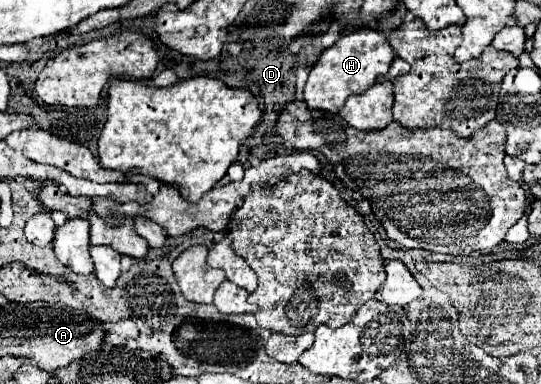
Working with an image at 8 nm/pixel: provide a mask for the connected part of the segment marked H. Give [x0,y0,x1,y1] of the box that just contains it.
[304,27,394,113]

